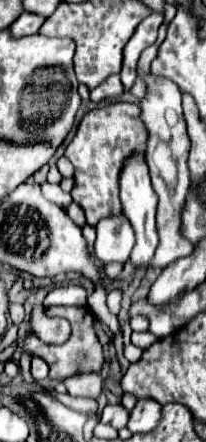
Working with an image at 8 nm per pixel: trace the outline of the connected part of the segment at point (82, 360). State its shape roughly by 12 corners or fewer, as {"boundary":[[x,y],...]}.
{"boundary":[[47,307],[71,337],[47,345],[29,335],[25,351],[47,361],[51,379],[99,373],[105,365],[87,307]]}

